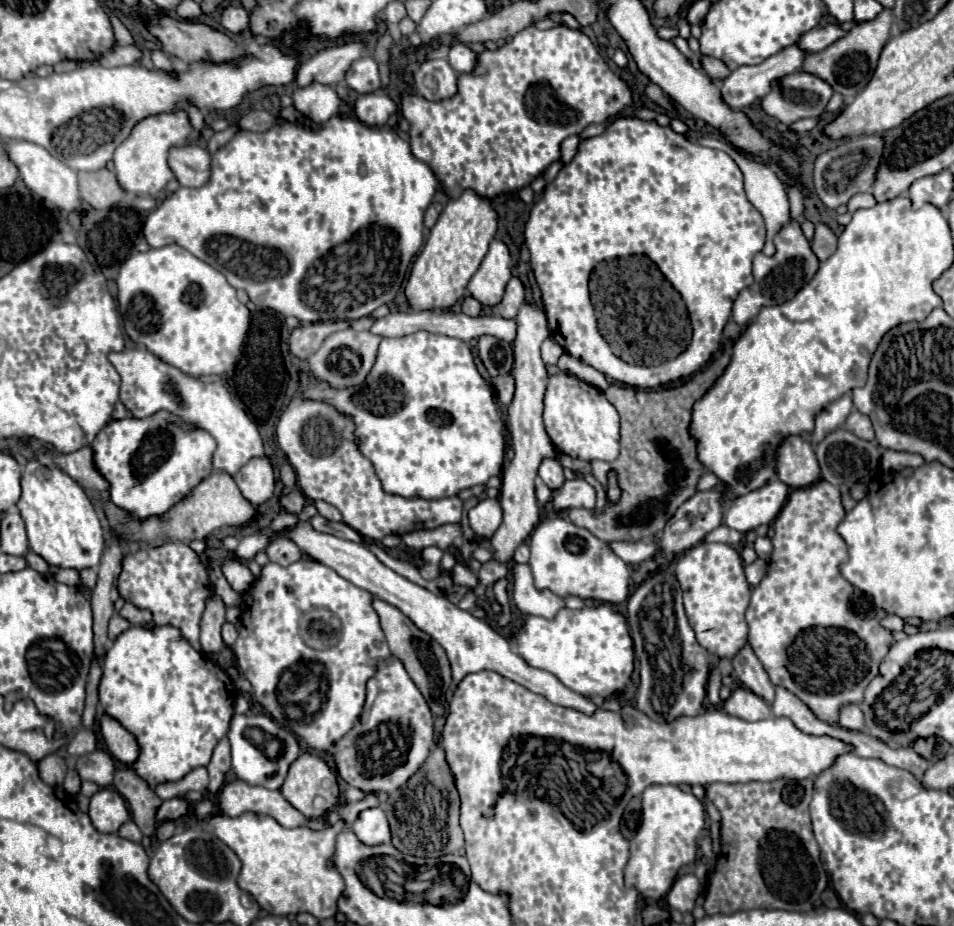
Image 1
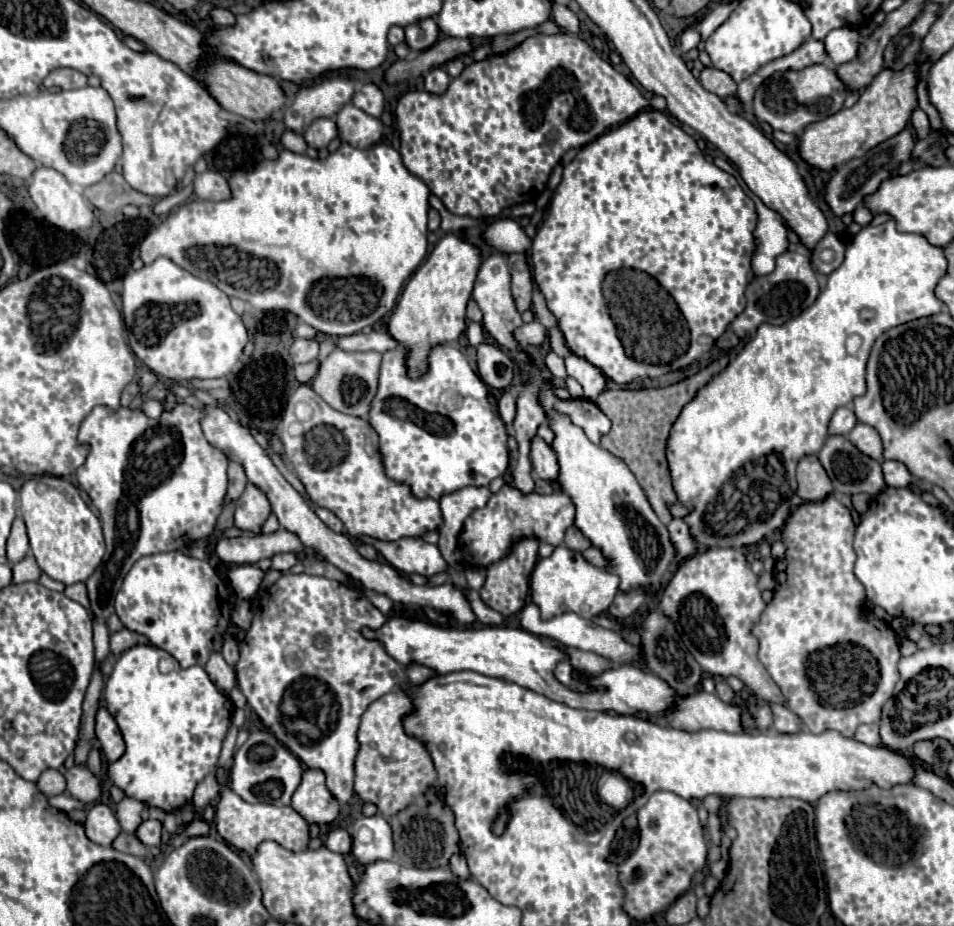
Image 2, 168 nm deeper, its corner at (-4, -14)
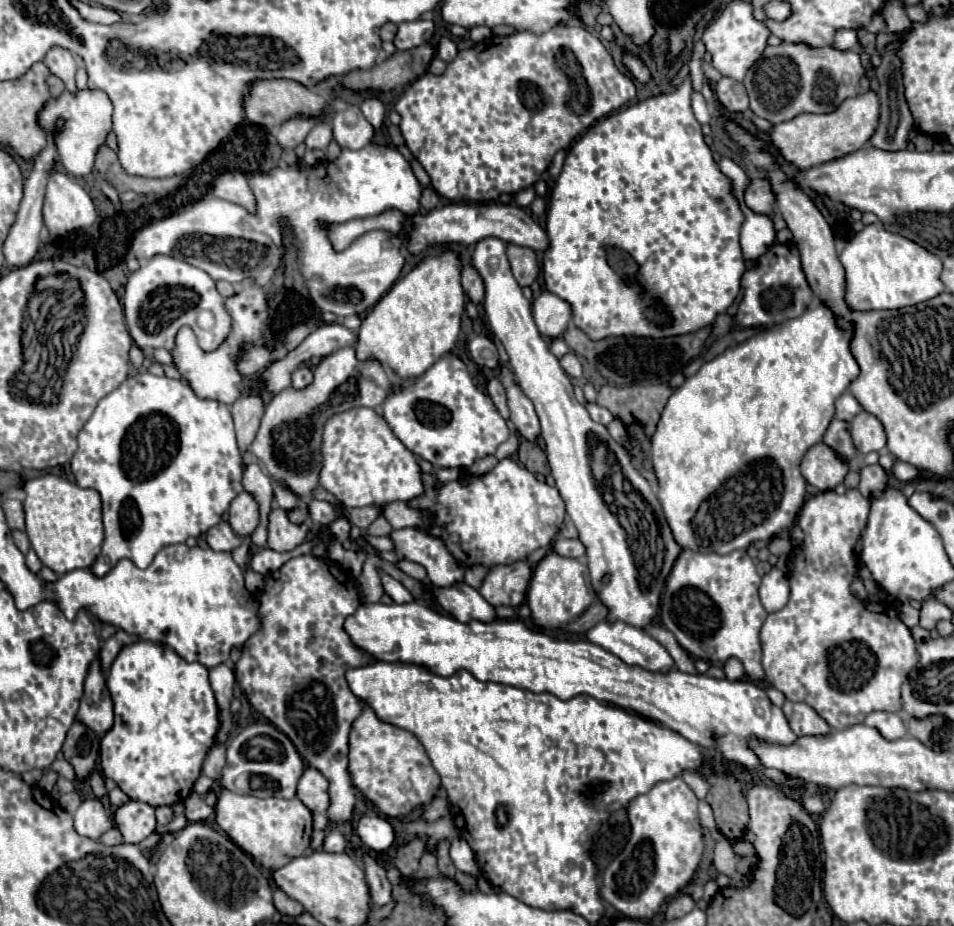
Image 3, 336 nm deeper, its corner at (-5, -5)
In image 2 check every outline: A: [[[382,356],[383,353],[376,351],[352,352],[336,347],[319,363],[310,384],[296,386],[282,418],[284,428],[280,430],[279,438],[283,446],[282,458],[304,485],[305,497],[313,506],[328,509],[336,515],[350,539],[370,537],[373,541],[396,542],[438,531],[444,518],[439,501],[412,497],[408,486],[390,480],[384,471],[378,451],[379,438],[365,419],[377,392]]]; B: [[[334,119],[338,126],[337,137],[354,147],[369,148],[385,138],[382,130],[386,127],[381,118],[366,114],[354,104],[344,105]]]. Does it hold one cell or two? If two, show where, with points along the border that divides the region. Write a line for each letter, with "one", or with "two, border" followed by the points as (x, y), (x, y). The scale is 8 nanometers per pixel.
A: two, border (310, 384), (332, 408), (344, 413), (358, 415), (364, 419)
B: one

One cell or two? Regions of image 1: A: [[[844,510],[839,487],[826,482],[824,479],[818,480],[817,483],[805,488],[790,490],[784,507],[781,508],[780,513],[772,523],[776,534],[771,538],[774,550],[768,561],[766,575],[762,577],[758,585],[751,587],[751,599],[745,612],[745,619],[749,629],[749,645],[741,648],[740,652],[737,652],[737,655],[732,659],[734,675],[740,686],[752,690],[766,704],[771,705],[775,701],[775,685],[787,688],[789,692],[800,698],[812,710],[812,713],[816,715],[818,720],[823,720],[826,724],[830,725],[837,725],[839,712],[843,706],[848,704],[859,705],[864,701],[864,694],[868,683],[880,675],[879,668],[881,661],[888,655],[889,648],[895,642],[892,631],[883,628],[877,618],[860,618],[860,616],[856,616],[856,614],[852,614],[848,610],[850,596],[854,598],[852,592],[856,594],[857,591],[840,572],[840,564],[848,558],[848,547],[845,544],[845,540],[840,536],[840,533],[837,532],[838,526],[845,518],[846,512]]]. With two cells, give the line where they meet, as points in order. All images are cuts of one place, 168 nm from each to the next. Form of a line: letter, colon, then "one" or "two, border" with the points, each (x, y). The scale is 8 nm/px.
A: two, border (748, 645), (761, 665), (774, 685)

